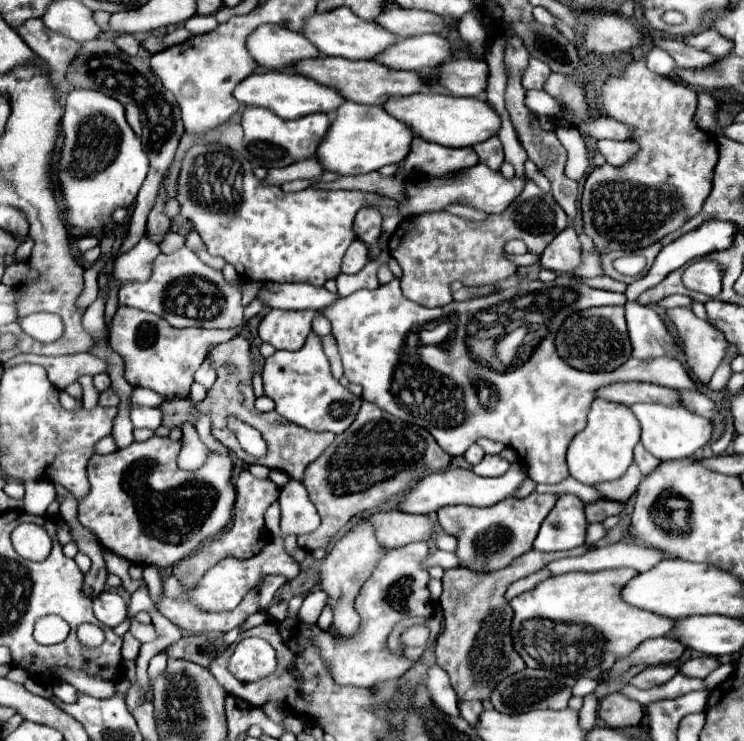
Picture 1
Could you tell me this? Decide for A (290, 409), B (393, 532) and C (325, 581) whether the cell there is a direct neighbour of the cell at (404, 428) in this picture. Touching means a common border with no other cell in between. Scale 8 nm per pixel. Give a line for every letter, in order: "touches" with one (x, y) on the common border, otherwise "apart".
A: touches (353, 421)
B: touches (367, 511)
C: touches (341, 533)

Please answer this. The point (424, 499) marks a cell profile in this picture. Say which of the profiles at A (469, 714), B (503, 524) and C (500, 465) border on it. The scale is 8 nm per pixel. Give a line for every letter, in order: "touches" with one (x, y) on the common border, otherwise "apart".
A: apart
B: touches (473, 506)
C: touches (491, 476)

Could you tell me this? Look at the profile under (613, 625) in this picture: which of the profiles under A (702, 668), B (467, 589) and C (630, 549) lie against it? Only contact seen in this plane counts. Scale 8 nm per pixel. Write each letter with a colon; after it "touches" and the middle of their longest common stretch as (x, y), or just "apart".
A: apart
B: touches (511, 636)
C: touches (597, 571)

